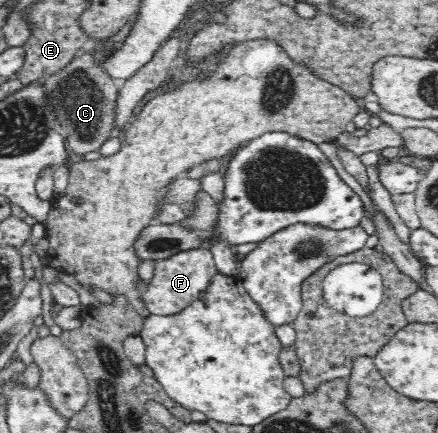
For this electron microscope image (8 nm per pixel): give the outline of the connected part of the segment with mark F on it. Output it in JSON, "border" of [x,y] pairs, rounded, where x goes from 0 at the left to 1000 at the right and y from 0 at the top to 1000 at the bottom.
{"border":[[[459,568],[447,575],[404,582],[386,596],[358,598],[352,635],[340,651],[331,651],[322,640],[311,642],[313,672],[326,691],[340,727],[395,730],[427,711],[436,700],[459,691],[473,661],[477,661],[477,651],[495,630],[484,582]]]}

